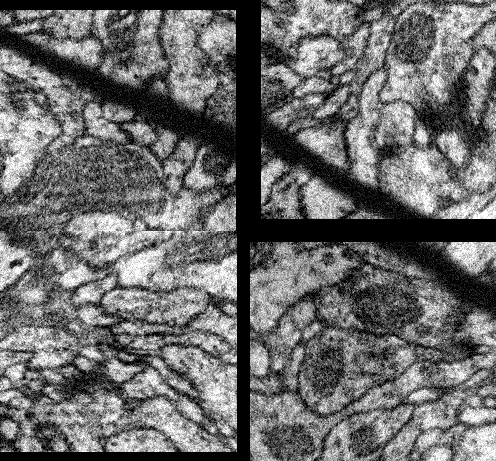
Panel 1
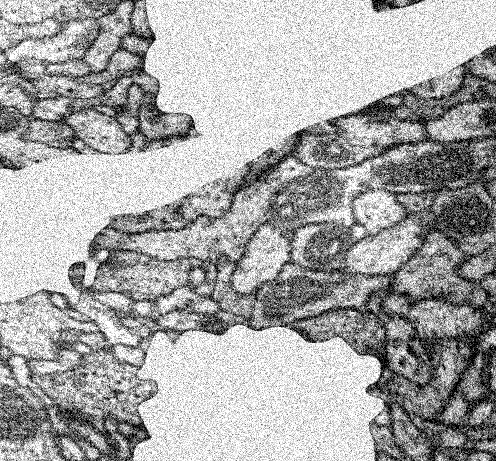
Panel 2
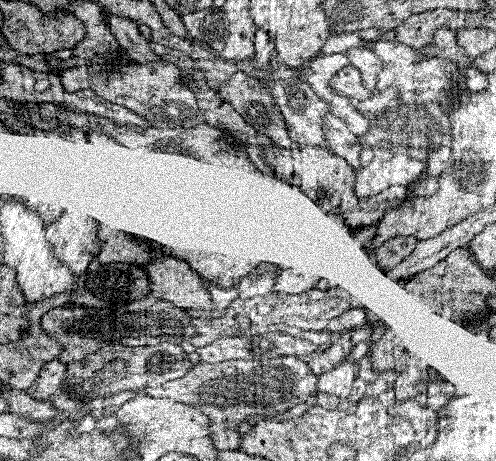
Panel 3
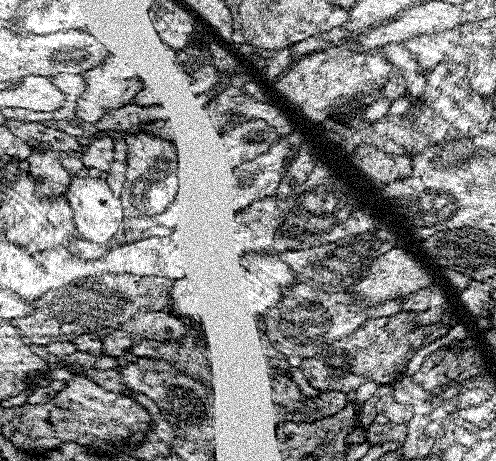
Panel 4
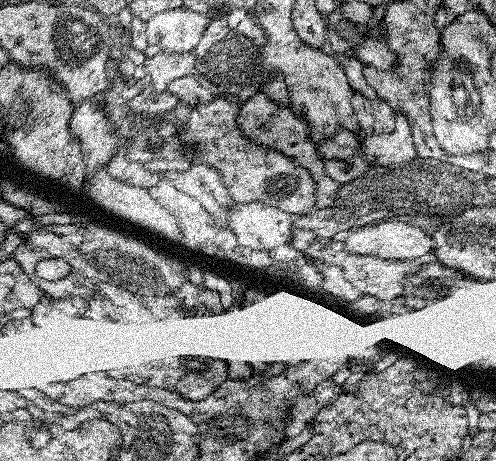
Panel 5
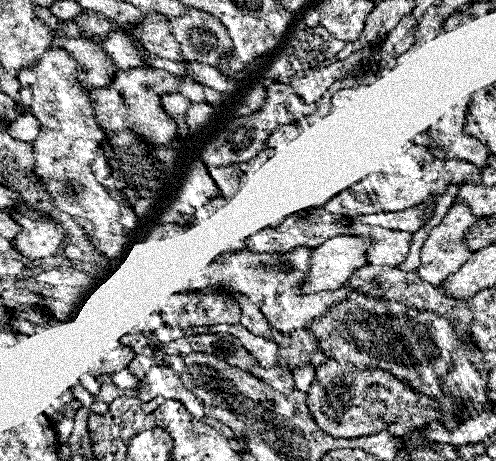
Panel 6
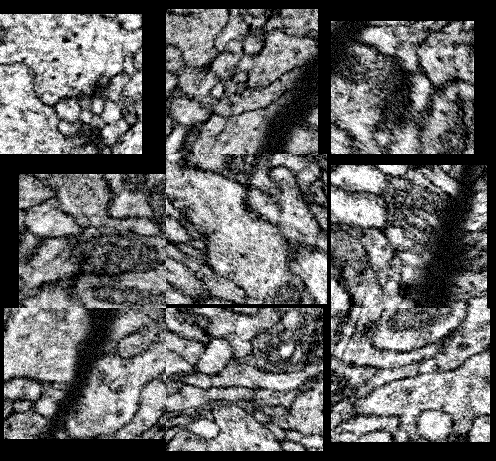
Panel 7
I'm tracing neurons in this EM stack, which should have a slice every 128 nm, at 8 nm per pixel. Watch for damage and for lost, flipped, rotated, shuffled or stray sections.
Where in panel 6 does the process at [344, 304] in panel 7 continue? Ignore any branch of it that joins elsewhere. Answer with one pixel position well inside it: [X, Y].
[343, 254]

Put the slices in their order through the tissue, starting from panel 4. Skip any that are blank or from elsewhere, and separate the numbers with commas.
4, 2, 3, 6, 1, 5, 7

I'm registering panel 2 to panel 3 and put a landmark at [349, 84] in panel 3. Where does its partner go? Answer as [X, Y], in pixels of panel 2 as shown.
[114, 65]

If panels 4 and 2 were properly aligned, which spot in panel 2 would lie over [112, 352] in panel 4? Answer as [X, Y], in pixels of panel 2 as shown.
[150, 325]

